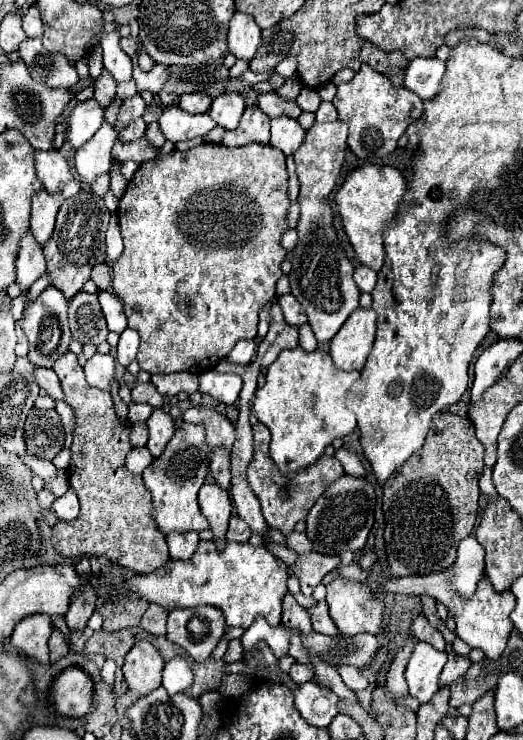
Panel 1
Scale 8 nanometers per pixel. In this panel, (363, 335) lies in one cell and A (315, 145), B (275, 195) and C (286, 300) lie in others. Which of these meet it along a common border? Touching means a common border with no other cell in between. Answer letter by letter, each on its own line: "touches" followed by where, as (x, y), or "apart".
A: touches (342, 324)
B: apart
C: apart

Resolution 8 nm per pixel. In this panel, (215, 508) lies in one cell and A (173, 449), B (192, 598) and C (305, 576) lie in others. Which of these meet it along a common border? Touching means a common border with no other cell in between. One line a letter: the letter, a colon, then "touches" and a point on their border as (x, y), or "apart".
A: touches (200, 508)
B: touches (216, 548)
C: apart

